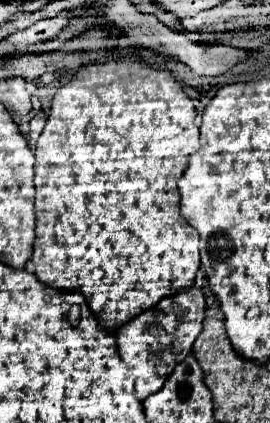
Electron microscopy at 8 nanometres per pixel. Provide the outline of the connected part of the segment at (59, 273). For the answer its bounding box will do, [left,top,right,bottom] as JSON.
[33,53,199,333]

